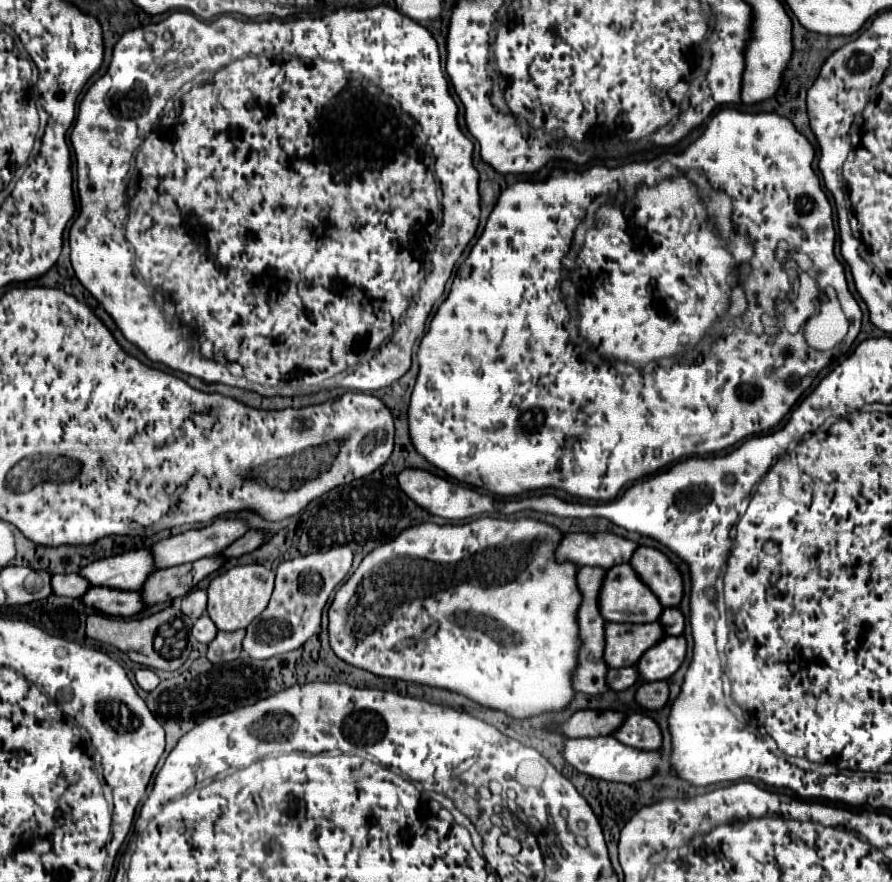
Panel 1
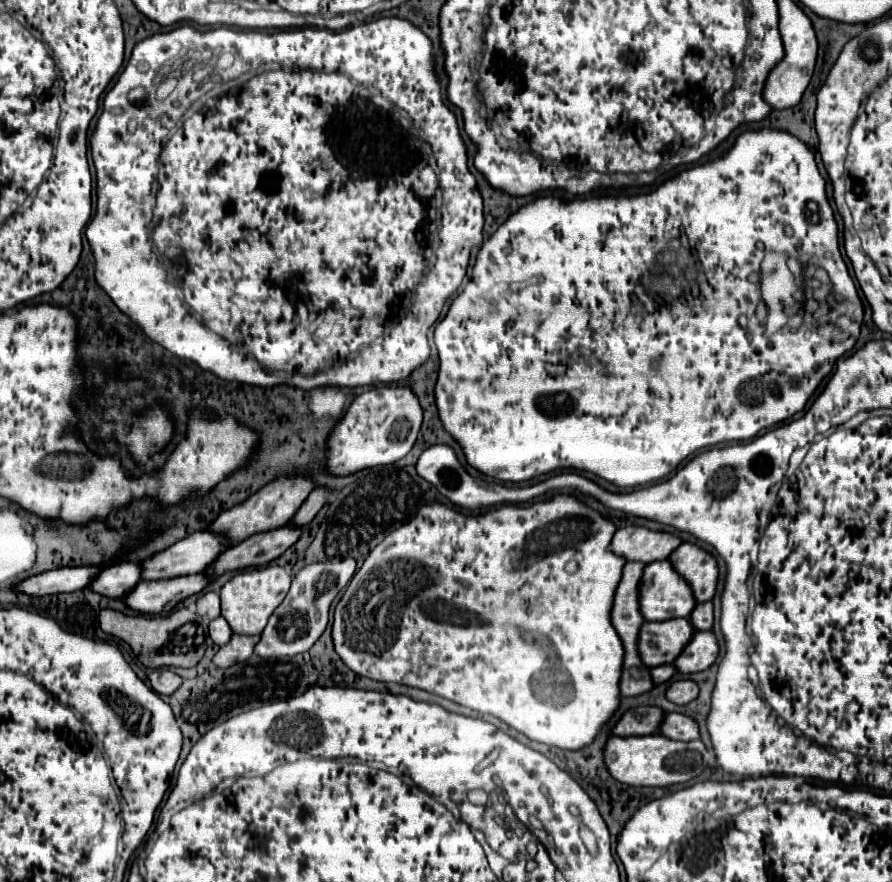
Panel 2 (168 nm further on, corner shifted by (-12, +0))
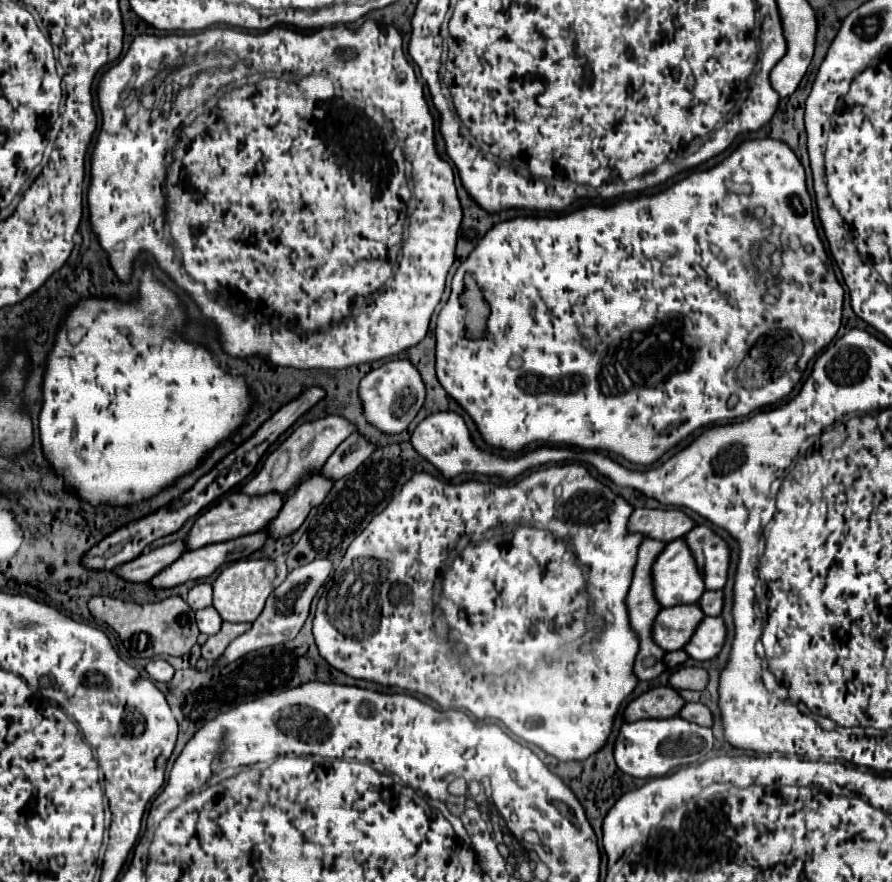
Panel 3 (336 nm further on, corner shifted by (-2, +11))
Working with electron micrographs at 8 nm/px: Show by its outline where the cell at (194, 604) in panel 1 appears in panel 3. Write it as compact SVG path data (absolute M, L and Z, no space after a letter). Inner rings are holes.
M206 582L196 584L190 592L188 592L188 604L192 610L200 610L212 604L212 586Z

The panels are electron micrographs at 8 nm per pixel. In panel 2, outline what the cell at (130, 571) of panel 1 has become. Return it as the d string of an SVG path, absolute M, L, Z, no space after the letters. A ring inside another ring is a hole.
M208 531L192 533L190 537L170 545L168 549L158 551L148 559L142 559L142 579L156 581L180 575L196 575L204 571L204 567L212 563L224 549L226 543L218 535L212 535Z

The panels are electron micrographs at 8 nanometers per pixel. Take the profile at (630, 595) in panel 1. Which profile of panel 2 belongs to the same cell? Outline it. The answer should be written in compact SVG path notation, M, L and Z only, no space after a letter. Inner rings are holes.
M654 561L644 567L638 585L638 605L644 621L688 617L696 601L688 583L668 561Z

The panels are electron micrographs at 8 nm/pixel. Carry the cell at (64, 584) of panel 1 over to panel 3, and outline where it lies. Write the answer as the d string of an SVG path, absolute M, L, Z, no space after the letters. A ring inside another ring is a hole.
M176 540L162 548L142 552L136 560L118 566L116 574L130 582L148 582L150 578L154 578L158 572L168 568L174 560L178 560L186 552L188 552L186 540Z

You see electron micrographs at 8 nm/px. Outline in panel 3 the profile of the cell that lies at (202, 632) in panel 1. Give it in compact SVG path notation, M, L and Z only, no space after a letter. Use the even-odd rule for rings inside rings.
M208 606L208 608L198 610L198 612L196 612L196 622L198 622L200 632L204 632L204 634L208 634L208 636L216 634L216 632L220 630L220 626L222 626L222 618L220 618L220 614L216 612L214 606Z

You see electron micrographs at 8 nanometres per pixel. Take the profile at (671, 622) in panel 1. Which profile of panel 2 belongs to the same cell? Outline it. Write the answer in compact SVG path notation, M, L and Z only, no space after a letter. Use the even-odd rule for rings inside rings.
M698 603L688 619L690 619L692 627L696 627L696 631L708 631L708 629L712 629L712 623L714 623L712 603Z

